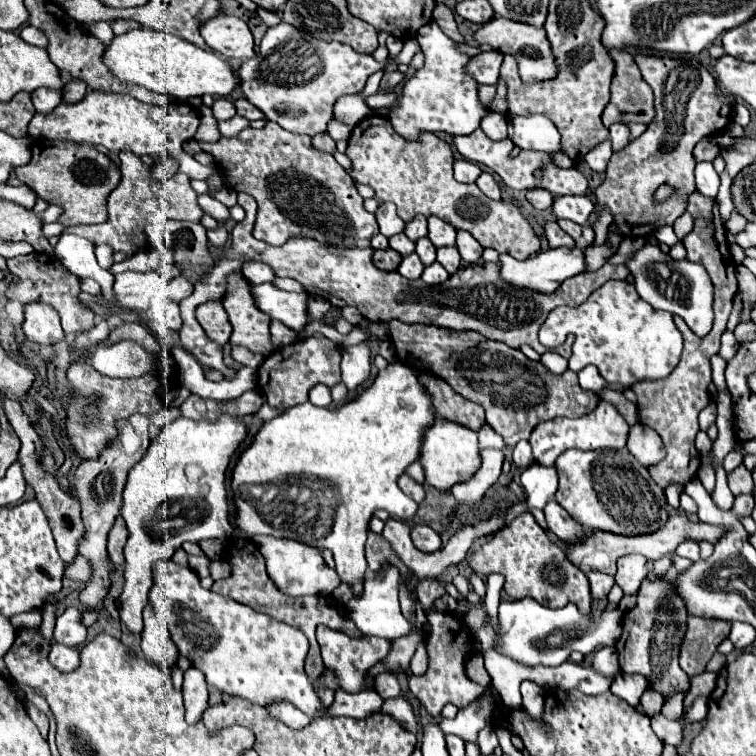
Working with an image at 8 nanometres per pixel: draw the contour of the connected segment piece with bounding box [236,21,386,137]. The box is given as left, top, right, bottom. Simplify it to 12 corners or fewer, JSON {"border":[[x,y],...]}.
{"border":[[282,21],[236,75],[290,133],[326,131],[334,101],[386,65]]}

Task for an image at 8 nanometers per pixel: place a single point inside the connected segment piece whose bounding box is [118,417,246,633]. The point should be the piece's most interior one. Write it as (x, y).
(193, 510)

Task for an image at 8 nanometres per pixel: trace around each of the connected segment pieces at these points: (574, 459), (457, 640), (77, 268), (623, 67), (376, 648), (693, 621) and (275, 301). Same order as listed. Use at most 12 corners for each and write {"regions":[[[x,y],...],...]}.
{"regions":[[[628,449],[564,451],[556,501],[586,529],[658,531],[666,493]],[[426,613],[430,667],[408,687],[438,719],[484,687],[464,673],[470,629],[452,613]],[[62,235],[54,257],[74,275],[92,277],[110,295],[112,273],[94,257],[94,245]],[[610,51],[616,65],[604,125],[650,123],[652,89],[628,51]],[[318,625],[328,671],[346,693],[366,689],[390,639]],[[690,617],[684,671],[704,671],[730,621]],[[274,283],[252,285],[256,305],[300,331],[306,293],[288,293]]]}

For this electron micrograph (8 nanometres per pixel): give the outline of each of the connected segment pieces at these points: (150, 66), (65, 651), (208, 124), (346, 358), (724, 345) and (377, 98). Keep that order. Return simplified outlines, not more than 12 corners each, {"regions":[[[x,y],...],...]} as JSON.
{"regions":[[[154,29],[114,35],[116,79],[188,99],[238,83],[216,53]],[[54,643],[50,663],[62,673],[78,667],[78,651]],[[202,105],[202,127],[194,135],[198,141],[216,143],[218,135],[216,119],[210,107]],[[366,343],[342,353],[344,385],[352,391],[370,375]],[[725,330],[718,354],[729,361],[739,346],[733,332]],[[378,91],[368,99],[368,107],[392,107],[398,101],[394,91]]]}

